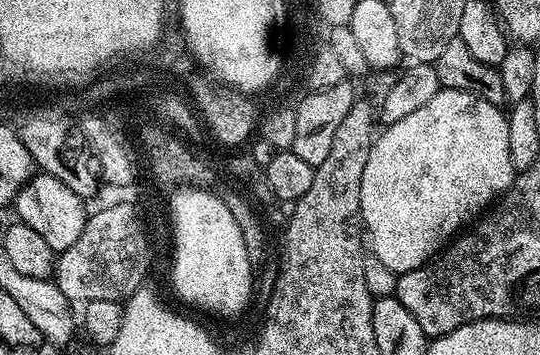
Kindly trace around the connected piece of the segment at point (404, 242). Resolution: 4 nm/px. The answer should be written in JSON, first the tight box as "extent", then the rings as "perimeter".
{"extent":[361,87,515,276],"perimeter":[[[447,87],[437,91],[435,97],[431,97],[431,101],[427,101],[427,105],[422,105],[420,109],[415,109],[415,113],[410,113],[409,116],[403,117],[403,121],[395,121],[394,123],[388,124],[384,130],[385,132],[382,135],[380,132],[374,138],[371,157],[367,157],[367,169],[363,169],[361,222],[364,230],[367,232],[368,242],[369,239],[373,242],[371,254],[378,258],[379,261],[383,261],[387,265],[387,269],[391,269],[394,274],[399,276],[408,271],[414,271],[415,269],[426,266],[462,228],[472,224],[494,200],[505,194],[505,191],[513,183],[515,172],[511,165],[511,149],[507,149],[506,112],[502,108],[483,101],[478,95],[472,95],[454,87]]]}

